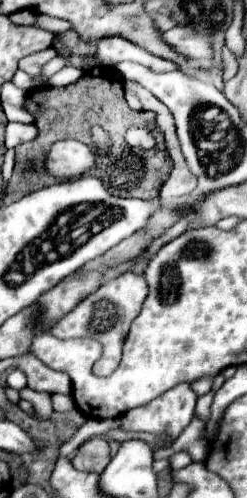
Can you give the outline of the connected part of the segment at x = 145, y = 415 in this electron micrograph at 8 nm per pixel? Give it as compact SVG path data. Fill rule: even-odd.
M181 382L153 402L123 414L123 430L165 432L171 440L175 440L191 422L195 402L197 394L191 390L191 384Z

